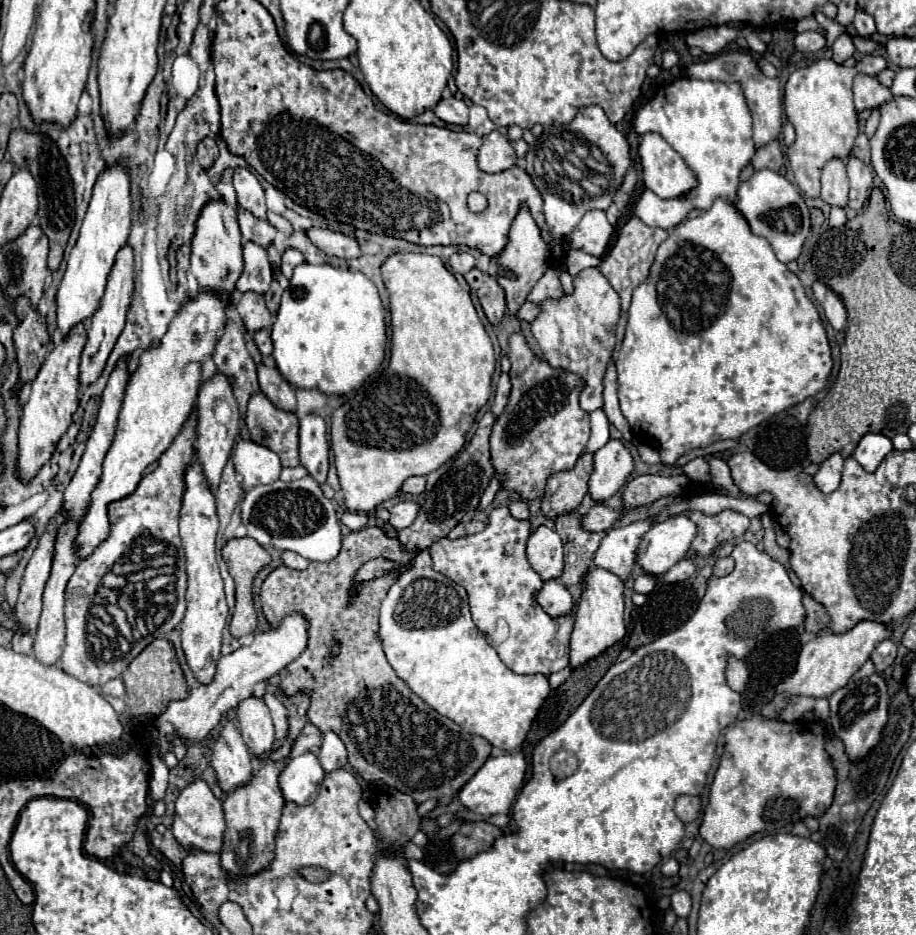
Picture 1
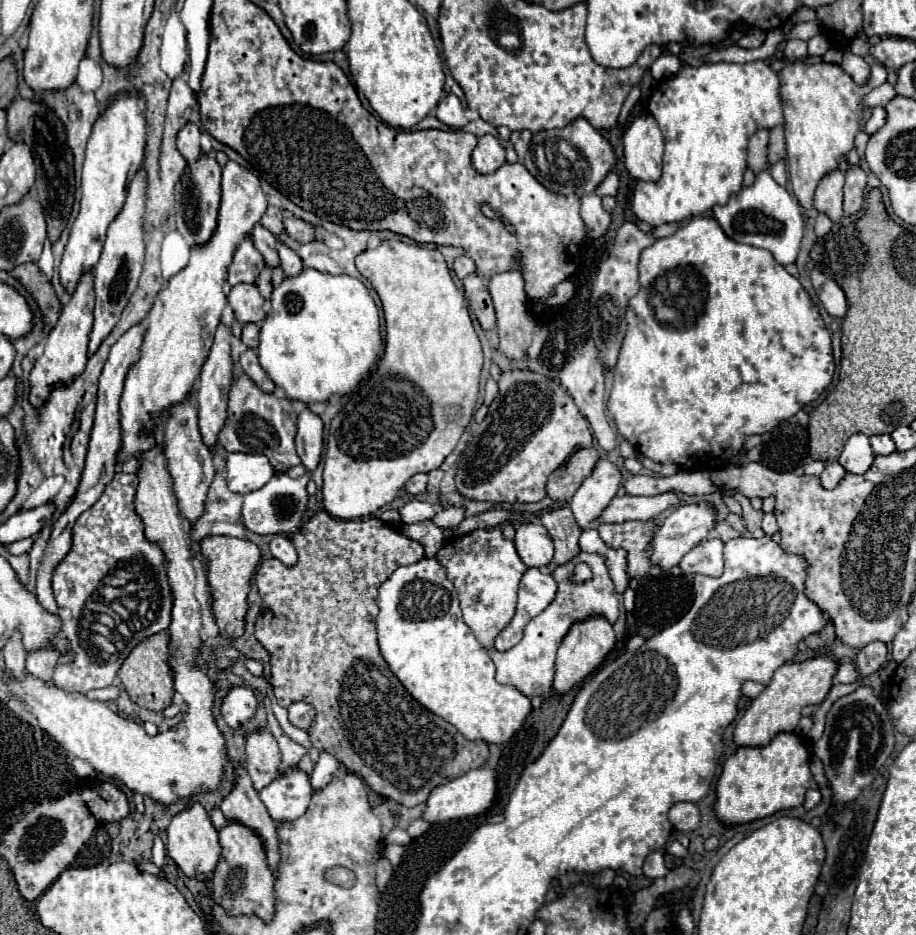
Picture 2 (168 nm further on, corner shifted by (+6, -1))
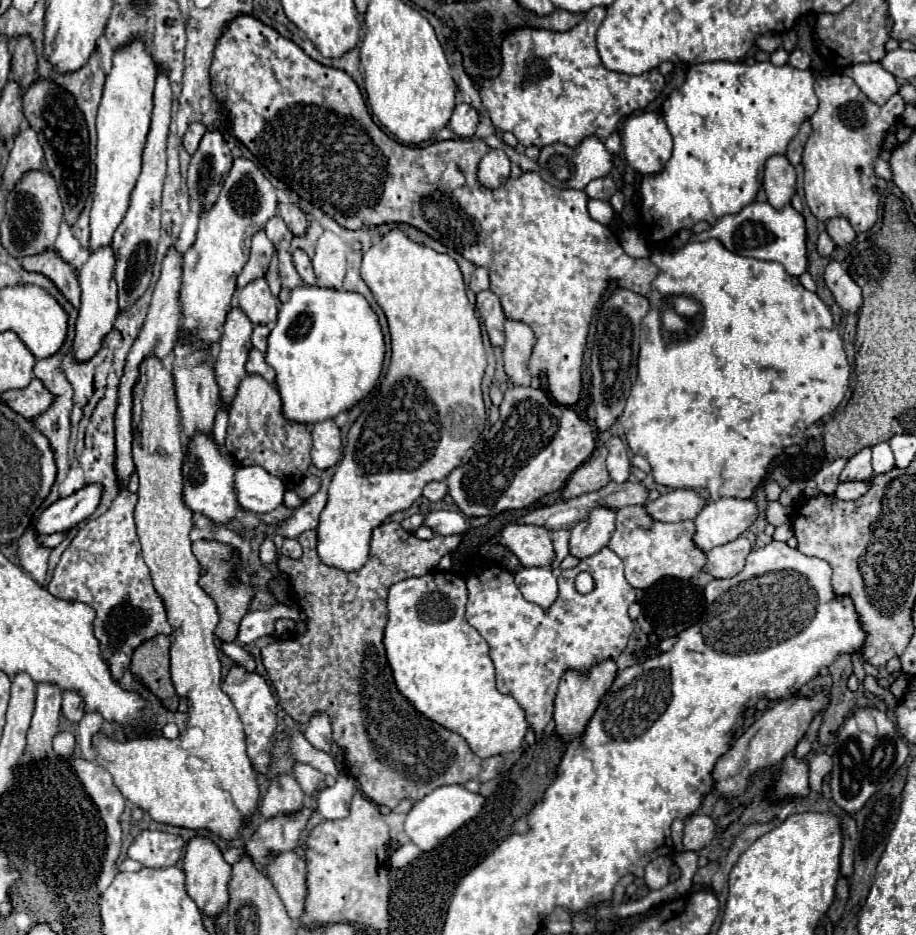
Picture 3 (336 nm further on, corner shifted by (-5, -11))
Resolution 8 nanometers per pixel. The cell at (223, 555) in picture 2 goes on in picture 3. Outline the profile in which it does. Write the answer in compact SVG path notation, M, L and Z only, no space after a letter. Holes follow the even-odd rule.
M214 540L194 542L192 544L192 552L194 552L194 556L198 558L198 562L202 566L200 586L216 600L216 606L218 606L220 624L216 628L216 636L222 642L236 642L240 620L250 610L250 602L254 598L254 588L250 584L244 584L242 580L236 578L236 568L240 564L240 554L238 554L238 550L234 546L220 544L220 542L214 542Z

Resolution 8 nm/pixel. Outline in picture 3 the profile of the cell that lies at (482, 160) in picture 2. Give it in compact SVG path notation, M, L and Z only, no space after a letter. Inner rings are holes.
M490 150L478 166L478 180L486 188L498 188L510 178L510 158L504 150Z

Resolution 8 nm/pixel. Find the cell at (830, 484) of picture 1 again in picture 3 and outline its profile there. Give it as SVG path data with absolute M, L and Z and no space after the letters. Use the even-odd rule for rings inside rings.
M840 482L834 496L838 500L856 500L868 490L868 486L868 482Z

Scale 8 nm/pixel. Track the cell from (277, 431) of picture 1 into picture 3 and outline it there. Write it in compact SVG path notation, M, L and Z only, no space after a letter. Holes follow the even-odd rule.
M246 376L240 382L236 398L230 406L230 422L226 448L242 466L264 466L270 474L278 476L286 488L294 488L310 468L312 438L304 424L292 422L282 414L282 398L274 386L262 376Z

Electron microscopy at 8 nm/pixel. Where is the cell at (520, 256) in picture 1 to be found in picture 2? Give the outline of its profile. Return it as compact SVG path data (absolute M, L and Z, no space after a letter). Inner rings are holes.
M511 270L511 272L503 272L497 274L489 280L489 292L493 298L493 306L495 306L495 314L497 314L497 334L499 334L499 350L515 360L521 362L525 358L525 352L531 344L531 336L535 330L535 320L527 310L527 296L523 290L523 276L519 270Z

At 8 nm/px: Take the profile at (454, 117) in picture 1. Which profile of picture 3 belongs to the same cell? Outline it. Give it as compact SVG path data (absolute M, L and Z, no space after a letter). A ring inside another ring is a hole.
M458 104L452 112L452 118L448 122L448 128L458 134L460 138L472 138L478 126L478 112L470 104Z

